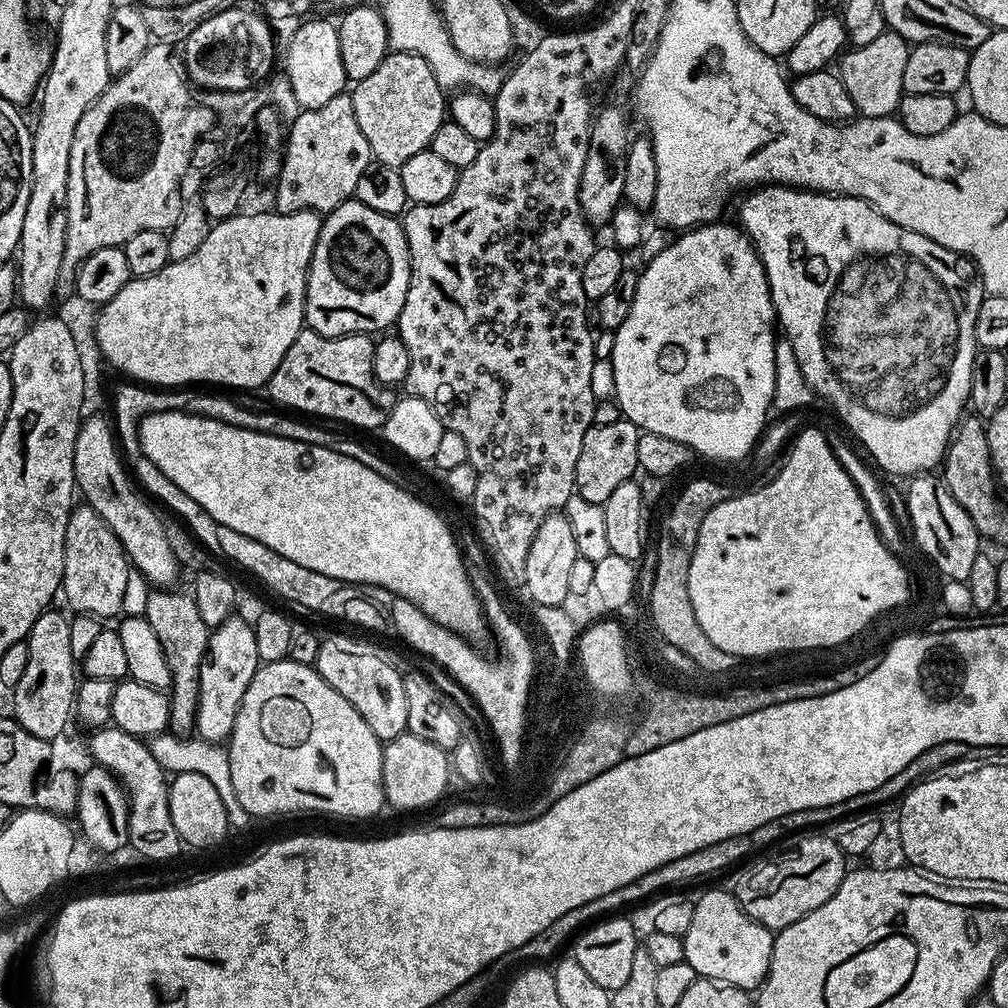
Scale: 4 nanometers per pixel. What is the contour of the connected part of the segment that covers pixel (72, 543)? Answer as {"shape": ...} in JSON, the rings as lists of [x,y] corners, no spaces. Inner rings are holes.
{"shape":[[[76,506],[66,522],[64,543],[64,582],[62,596],[68,599],[73,613],[82,616],[119,617],[122,612],[122,594],[126,591],[126,578],[130,561],[124,547],[118,542],[114,530],[102,522],[92,508]]]}

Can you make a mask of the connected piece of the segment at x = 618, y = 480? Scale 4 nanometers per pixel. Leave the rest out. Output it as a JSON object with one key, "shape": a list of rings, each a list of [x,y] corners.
{"shape":[[[623,418],[612,420],[609,424],[600,423],[593,423],[592,428],[586,430],[586,438],[582,438],[582,454],[578,454],[574,492],[586,498],[586,502],[604,505],[610,494],[614,494],[615,488],[637,475],[635,472],[640,468],[638,438],[642,433],[635,424]]]}

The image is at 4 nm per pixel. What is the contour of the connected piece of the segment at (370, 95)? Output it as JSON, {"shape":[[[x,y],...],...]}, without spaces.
{"shape":[[[389,51],[387,58],[367,78],[355,81],[350,95],[354,102],[354,118],[358,118],[358,127],[366,134],[366,142],[370,142],[372,159],[377,164],[385,164],[391,168],[401,168],[414,154],[425,151],[431,145],[438,126],[446,119],[446,92],[434,78],[434,70],[418,54]]]}

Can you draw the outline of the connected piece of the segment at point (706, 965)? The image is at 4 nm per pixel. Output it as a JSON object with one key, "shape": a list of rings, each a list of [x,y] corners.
{"shape":[[[712,888],[694,900],[694,918],[690,922],[690,930],[686,930],[684,938],[684,963],[694,966],[697,977],[705,980],[716,980],[720,984],[729,984],[749,994],[755,993],[764,983],[770,970],[770,958],[774,954],[776,937],[773,929],[754,922],[742,910],[731,891],[723,892],[720,888]]]}

